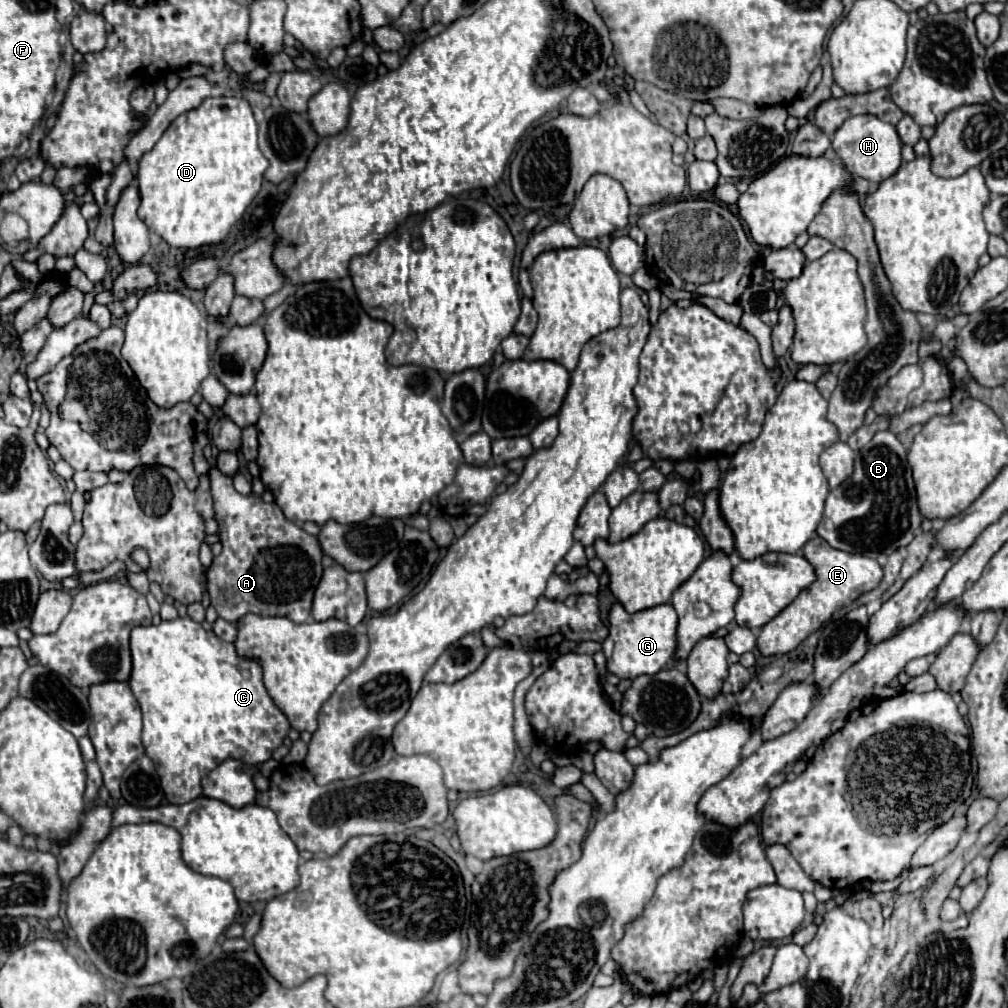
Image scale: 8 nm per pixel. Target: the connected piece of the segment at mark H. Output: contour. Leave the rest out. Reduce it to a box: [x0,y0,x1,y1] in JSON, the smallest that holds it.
[831,116,901,182]

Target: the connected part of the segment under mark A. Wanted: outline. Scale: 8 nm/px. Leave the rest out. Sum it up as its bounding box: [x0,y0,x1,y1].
[209,468,323,624]

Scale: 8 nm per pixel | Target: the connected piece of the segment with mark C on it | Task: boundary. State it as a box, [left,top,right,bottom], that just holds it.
[129,616,289,804]

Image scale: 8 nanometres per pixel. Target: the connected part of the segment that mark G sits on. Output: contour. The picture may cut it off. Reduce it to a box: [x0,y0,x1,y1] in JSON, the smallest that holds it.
[603,604,677,678]

